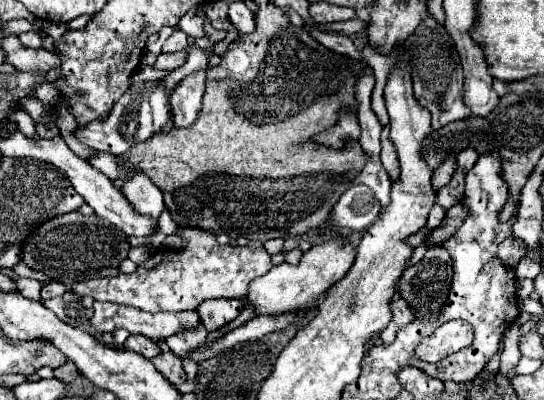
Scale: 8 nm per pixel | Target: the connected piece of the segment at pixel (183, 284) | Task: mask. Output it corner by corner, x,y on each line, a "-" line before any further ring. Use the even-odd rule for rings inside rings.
178,228
178,236
188,240
188,246
184,250
158,250
144,264
140,264
134,274
118,274
114,278
74,282
72,292
78,296
90,296
98,302
114,302
114,304
132,306
144,312
184,312
184,310
196,310
200,302
210,298
244,298
248,284
272,268
270,254
264,248
258,248
256,244
236,246
236,248
220,246
216,242
216,234
206,230
194,230
194,228
186,228
186,230

